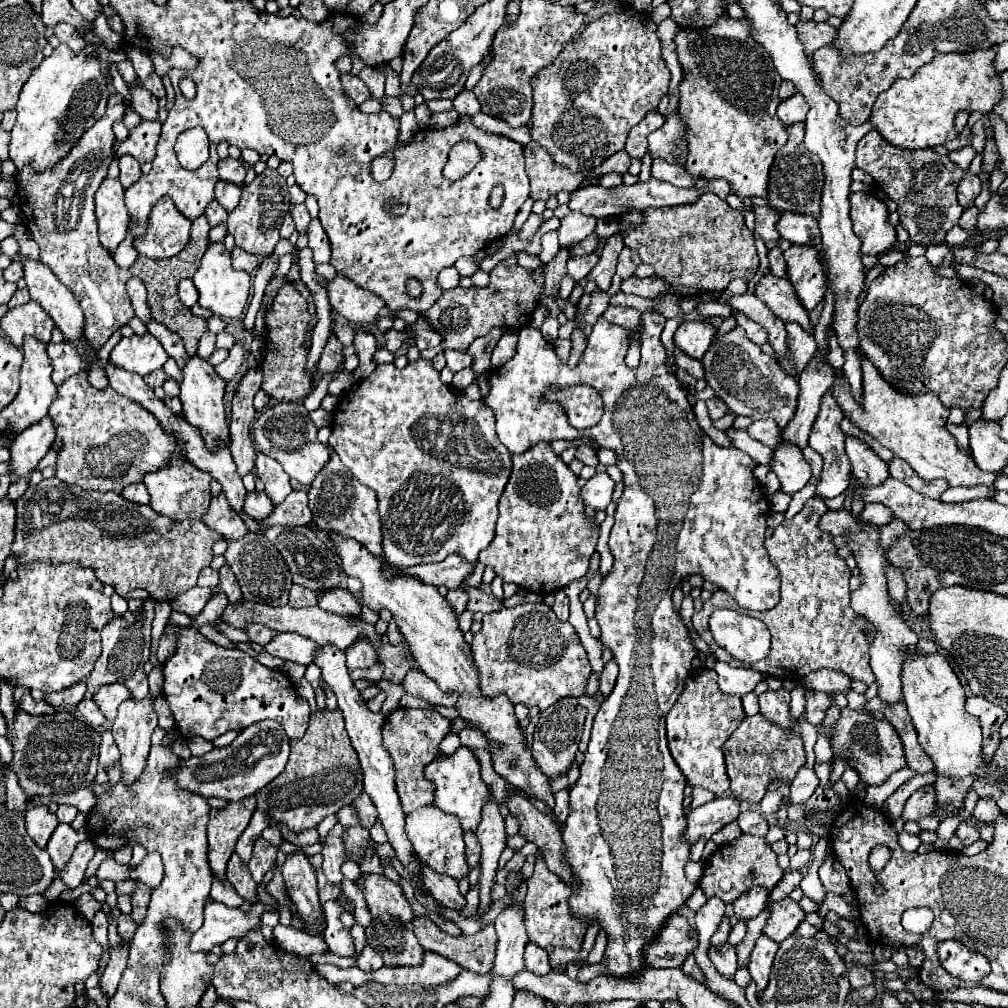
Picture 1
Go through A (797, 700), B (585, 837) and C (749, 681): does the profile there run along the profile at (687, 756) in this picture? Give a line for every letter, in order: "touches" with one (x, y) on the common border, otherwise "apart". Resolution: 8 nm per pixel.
A: apart
B: touches (666, 731)
C: touches (721, 690)

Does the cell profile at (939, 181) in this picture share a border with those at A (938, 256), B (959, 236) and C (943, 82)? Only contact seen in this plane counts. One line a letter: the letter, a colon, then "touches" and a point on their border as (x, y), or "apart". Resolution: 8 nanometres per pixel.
A: touches (936, 244)
B: touches (947, 231)
C: touches (898, 146)

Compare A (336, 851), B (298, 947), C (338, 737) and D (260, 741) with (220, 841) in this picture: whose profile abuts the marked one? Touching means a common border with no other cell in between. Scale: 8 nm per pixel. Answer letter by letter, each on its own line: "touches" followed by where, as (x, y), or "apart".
A: apart
B: apart
C: touches (256, 802)
D: touches (241, 799)

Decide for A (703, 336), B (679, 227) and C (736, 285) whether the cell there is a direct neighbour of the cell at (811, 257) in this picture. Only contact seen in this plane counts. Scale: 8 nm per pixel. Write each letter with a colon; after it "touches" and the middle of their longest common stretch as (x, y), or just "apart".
A: apart
B: apart
C: apart

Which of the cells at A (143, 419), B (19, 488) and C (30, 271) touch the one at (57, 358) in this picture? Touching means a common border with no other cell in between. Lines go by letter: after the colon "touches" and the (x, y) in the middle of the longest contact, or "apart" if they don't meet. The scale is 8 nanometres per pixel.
A: touches (71, 375)
B: apart
C: touches (76, 347)

